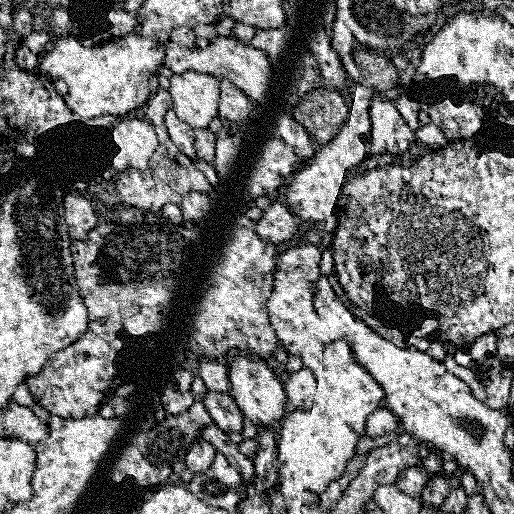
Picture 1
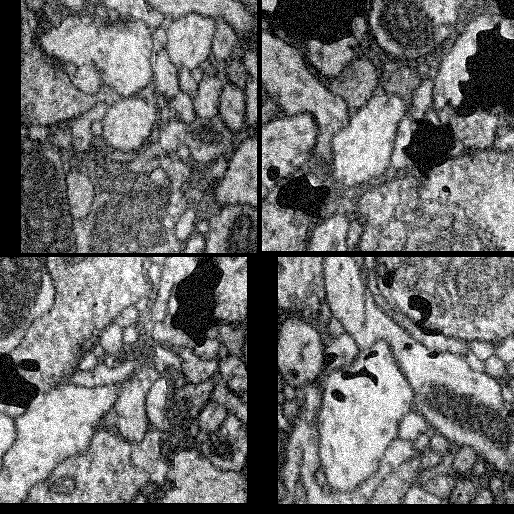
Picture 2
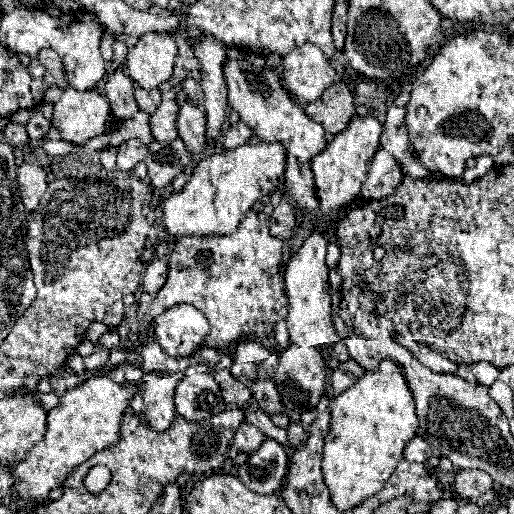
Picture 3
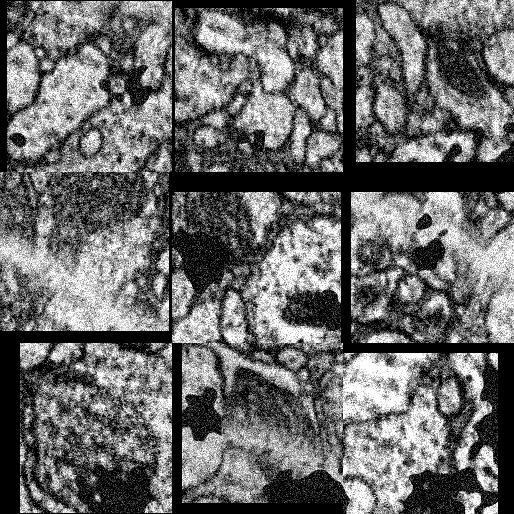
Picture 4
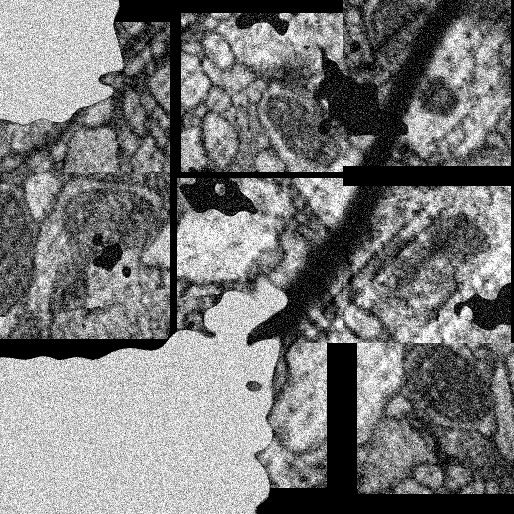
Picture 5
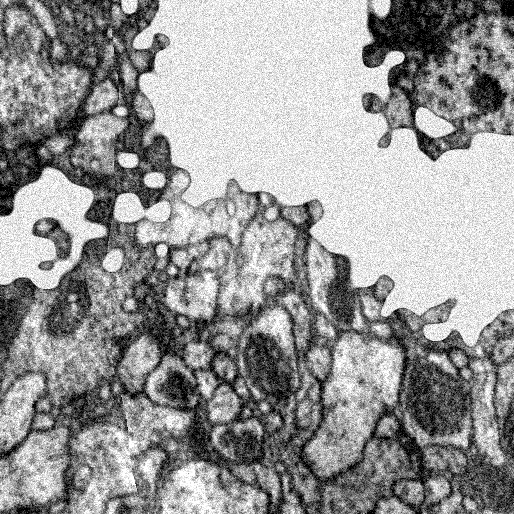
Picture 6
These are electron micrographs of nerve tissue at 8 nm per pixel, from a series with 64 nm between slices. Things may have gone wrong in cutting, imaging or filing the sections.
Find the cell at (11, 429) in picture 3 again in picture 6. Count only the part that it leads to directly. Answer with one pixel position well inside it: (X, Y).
(7, 426)

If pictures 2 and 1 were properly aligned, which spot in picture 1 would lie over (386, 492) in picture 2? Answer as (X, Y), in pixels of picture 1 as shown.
(354, 488)

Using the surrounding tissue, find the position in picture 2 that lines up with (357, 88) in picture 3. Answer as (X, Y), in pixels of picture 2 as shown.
(381, 63)

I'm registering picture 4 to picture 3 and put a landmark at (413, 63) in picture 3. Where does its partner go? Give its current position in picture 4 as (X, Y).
(254, 248)

